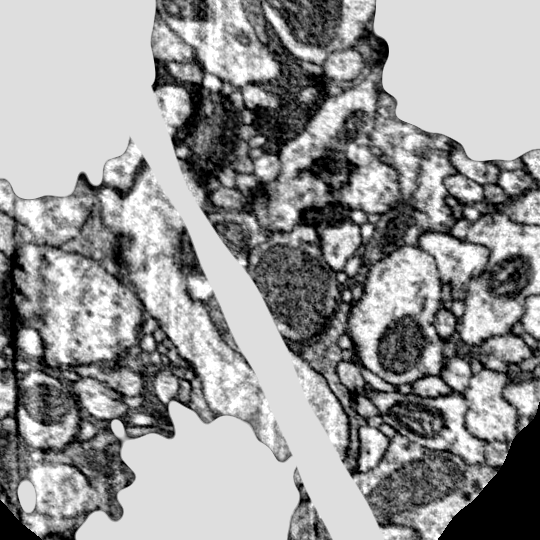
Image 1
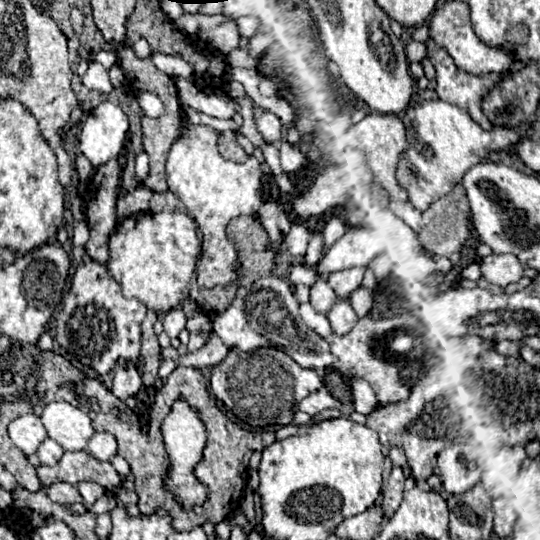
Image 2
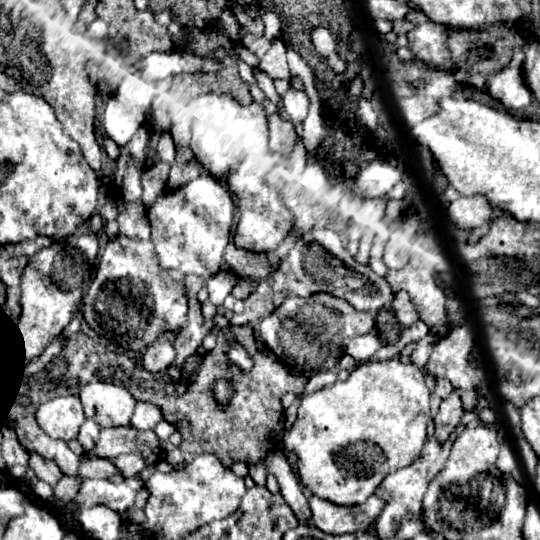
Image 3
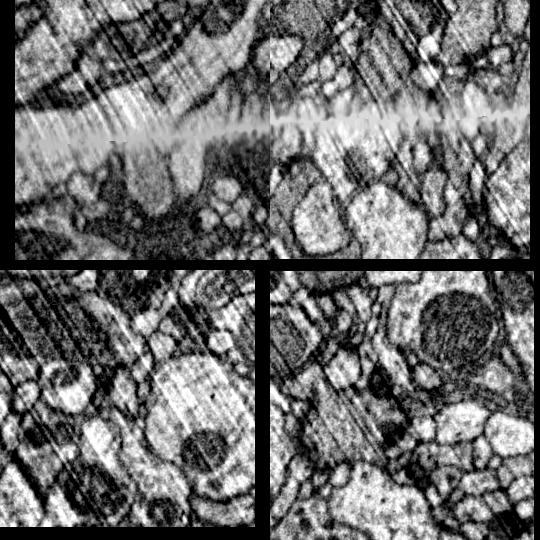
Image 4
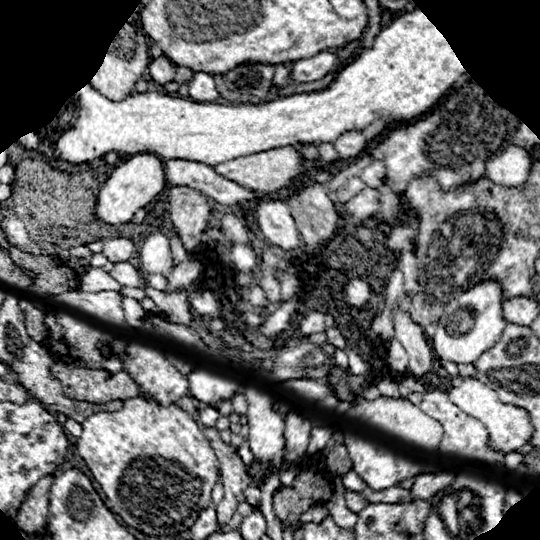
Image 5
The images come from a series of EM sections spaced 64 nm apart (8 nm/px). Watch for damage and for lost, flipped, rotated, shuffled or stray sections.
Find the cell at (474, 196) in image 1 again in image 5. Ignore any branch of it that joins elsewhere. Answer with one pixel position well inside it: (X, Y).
(466, 329)

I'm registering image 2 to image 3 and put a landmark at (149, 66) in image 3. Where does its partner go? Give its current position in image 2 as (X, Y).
(149, 106)

